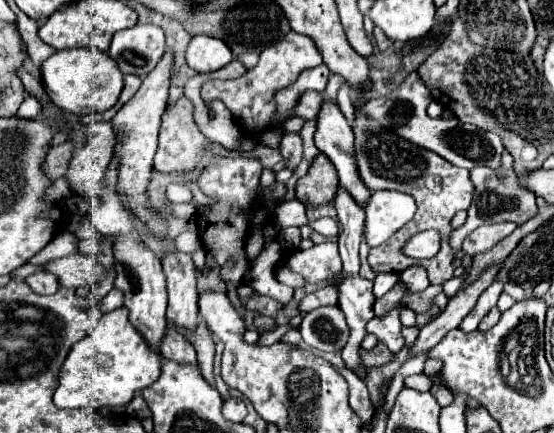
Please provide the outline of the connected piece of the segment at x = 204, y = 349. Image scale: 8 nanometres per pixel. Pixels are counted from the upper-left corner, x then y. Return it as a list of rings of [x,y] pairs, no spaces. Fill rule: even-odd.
[[[200,322],[200,326],[196,328],[194,334],[188,336],[188,340],[194,344],[196,352],[198,352],[198,366],[200,366],[200,374],[214,384],[214,376],[212,376],[212,360],[214,360],[214,342],[210,336],[210,330],[206,328],[204,322]]]

